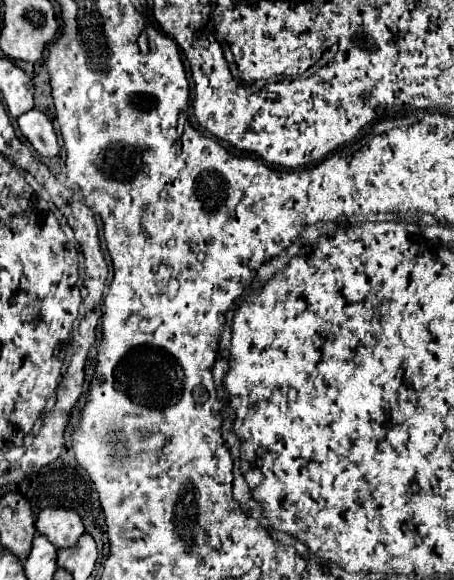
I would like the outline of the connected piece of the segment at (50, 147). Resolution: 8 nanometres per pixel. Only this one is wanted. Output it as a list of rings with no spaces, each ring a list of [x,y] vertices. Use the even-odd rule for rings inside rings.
[[[31,109],[29,113],[23,113],[19,119],[19,129],[23,137],[35,147],[35,151],[43,157],[57,157],[59,155],[59,145],[57,145],[57,135],[53,131],[51,121],[47,115],[43,115],[37,109]]]

